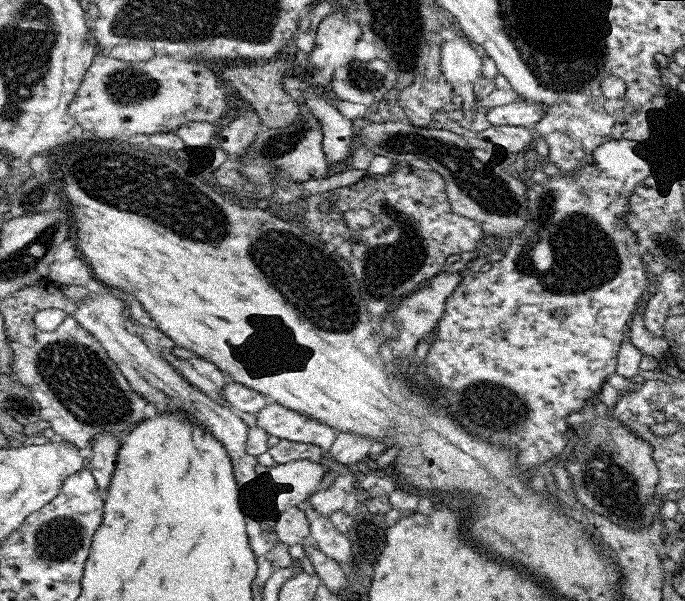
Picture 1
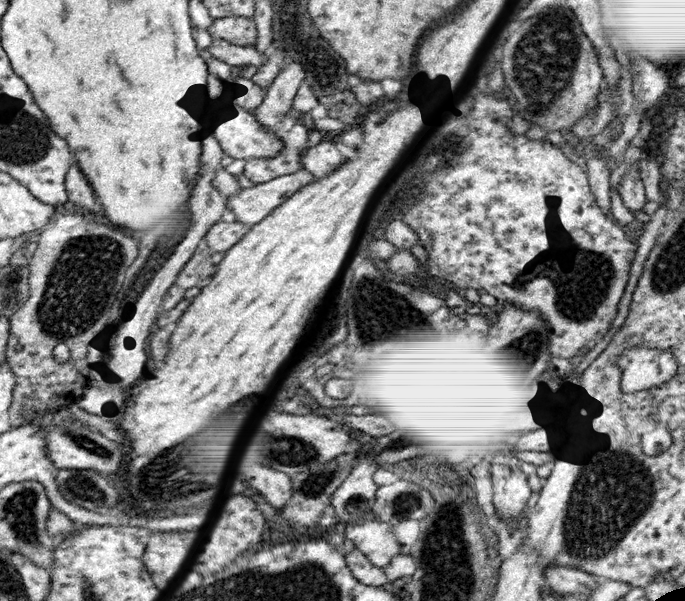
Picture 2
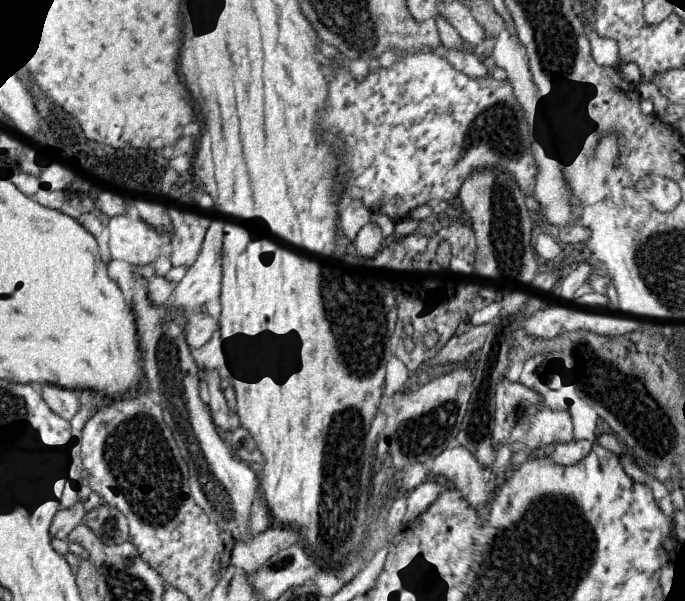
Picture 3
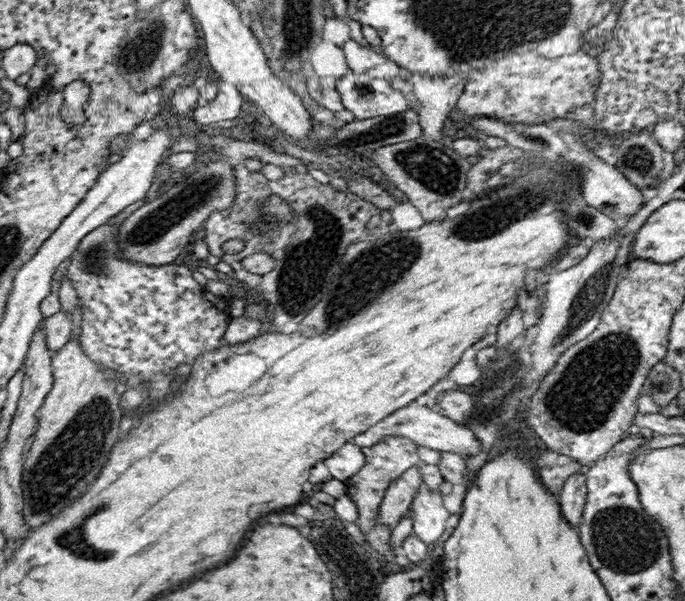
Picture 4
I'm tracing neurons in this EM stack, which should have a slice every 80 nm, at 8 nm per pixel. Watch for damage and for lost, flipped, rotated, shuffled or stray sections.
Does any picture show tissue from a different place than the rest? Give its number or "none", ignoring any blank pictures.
none

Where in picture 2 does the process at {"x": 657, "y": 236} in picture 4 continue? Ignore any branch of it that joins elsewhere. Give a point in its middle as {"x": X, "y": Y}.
{"x": 19, "y": 455}

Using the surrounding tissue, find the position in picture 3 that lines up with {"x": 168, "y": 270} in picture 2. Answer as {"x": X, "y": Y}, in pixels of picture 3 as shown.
{"x": 192, "y": 390}

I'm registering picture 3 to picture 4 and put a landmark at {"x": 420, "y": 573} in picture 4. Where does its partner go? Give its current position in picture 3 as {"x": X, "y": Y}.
{"x": 83, "y": 196}

